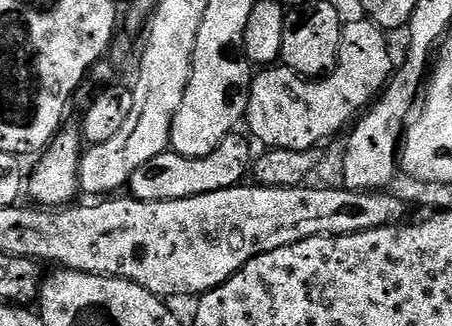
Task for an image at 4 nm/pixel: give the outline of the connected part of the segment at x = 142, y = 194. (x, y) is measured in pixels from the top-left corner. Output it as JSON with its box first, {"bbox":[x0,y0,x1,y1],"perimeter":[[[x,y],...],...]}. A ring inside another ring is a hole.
{"bbox":[129,132,253,202],"perimeter":[[[239,132],[228,134],[217,149],[209,152],[204,158],[186,158],[174,152],[153,156],[149,164],[141,164],[133,172],[129,183],[130,197],[142,202],[168,202],[181,200],[189,196],[201,196],[205,192],[217,192],[230,186],[240,185],[248,177],[253,166],[251,146],[239,135]]]}

